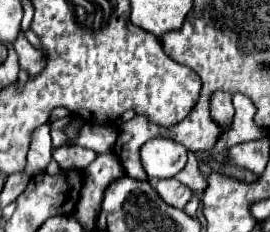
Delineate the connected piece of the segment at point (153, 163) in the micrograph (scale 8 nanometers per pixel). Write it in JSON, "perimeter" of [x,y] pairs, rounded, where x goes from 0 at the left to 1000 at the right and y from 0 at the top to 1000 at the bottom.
{"perimeter":[[[559,595],[522,638],[522,698],[552,776],[641,767],[693,707],[693,638],[626,595]]]}

